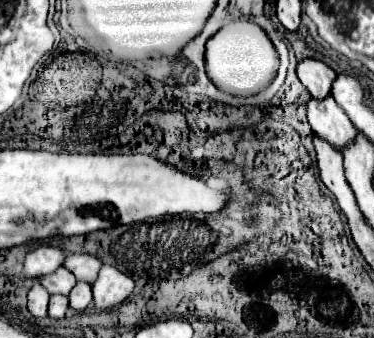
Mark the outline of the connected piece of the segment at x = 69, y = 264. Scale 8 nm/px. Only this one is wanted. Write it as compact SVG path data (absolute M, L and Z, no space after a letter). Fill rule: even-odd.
M65 253L65 263L63 263L79 281L87 281L93 283L99 269L101 269L101 261L93 255L87 253Z

